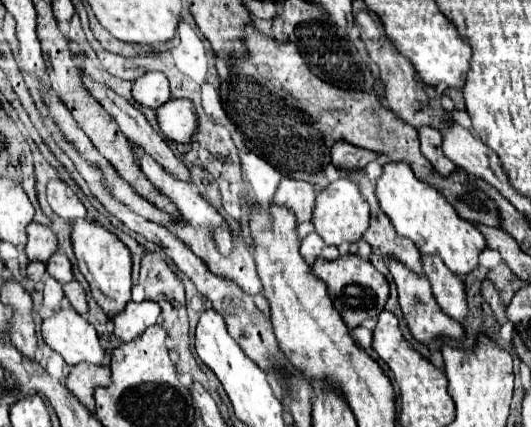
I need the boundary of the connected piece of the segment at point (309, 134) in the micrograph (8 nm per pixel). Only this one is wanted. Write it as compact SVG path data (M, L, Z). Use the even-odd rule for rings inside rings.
M245 25L241 39L247 47L247 55L229 61L229 79L225 87L221 87L221 103L247 149L271 163L283 177L307 181L315 187L315 193L321 193L329 185L325 169L331 163L331 147L337 141L347 141L385 155L393 163L409 163L415 177L441 191L459 217L497 227L493 201L469 185L469 175L463 169L457 169L449 177L437 175L435 185L435 169L419 151L417 131L397 119L387 107L377 109L377 99L371 93L321 81L309 71L295 43L281 43L261 33L255 25ZM373 109L377 109L377 117L373 117Z

